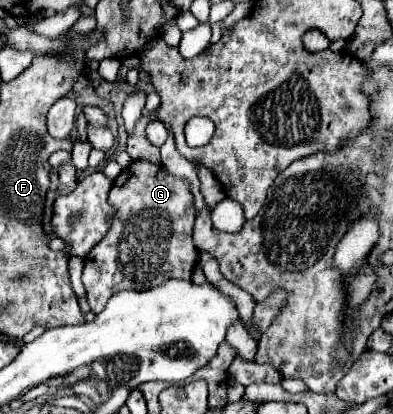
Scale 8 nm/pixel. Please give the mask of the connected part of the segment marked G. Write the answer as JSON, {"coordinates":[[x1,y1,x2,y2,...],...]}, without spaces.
{"coordinates":[[134,160,114,180,108,202,118,208,114,224,86,256,82,274,94,314,102,312,108,298,120,290,148,290,170,278,190,280,198,262,198,250,192,244,196,208,184,180,172,176,162,164]]}

